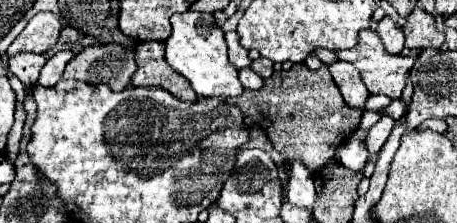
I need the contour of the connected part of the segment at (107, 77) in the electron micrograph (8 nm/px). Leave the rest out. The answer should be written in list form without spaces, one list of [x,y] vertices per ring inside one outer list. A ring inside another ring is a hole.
[[[107,43],[85,47],[67,63],[63,77],[93,85],[109,83],[109,87],[113,87],[115,91],[123,91],[127,85],[131,85],[135,71],[135,49],[119,43]]]

